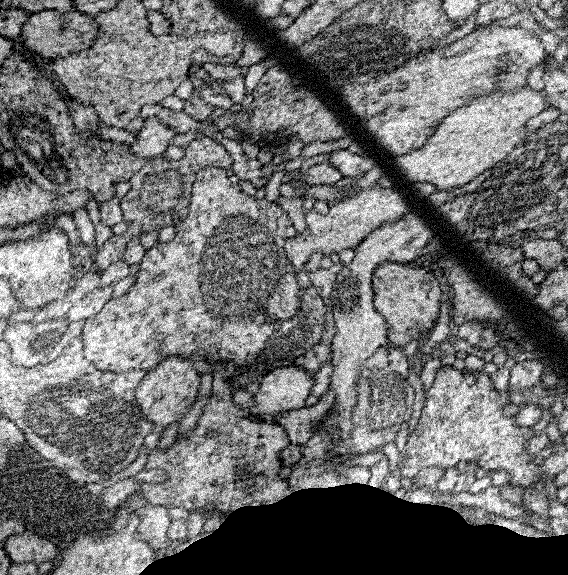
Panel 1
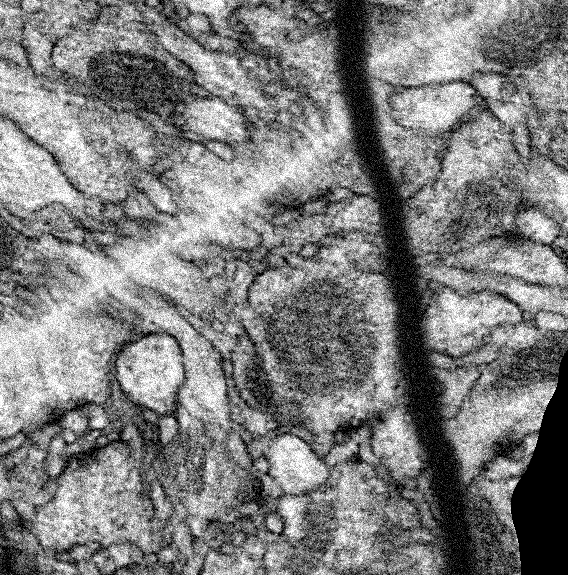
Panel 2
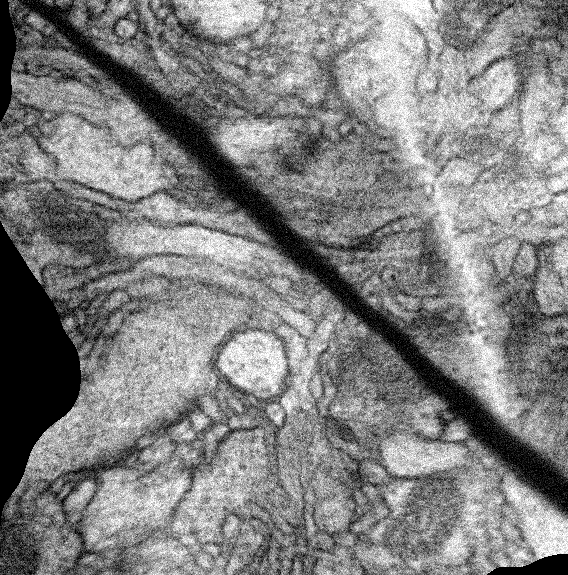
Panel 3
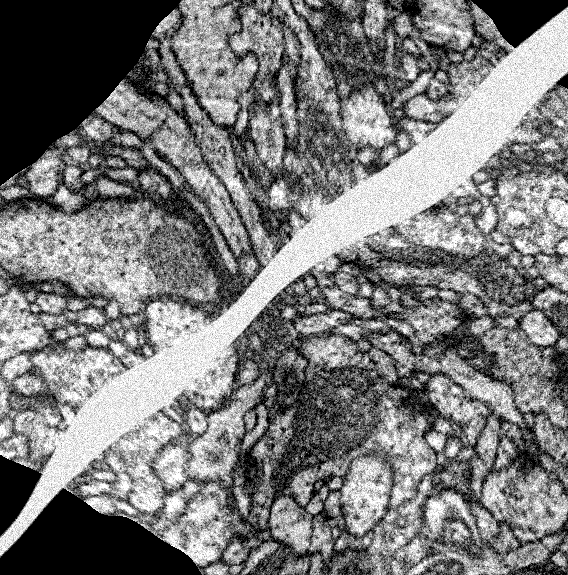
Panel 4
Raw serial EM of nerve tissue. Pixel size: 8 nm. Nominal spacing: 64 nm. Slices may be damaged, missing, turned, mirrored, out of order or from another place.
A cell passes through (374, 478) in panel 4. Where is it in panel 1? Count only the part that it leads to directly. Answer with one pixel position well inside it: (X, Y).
(166, 392)

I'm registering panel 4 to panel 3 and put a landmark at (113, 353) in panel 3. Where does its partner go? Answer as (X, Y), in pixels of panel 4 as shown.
(90, 207)

